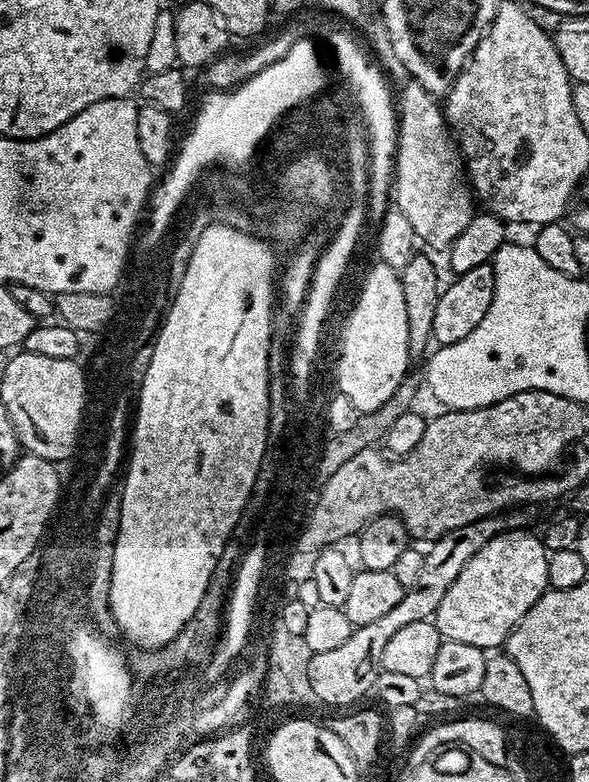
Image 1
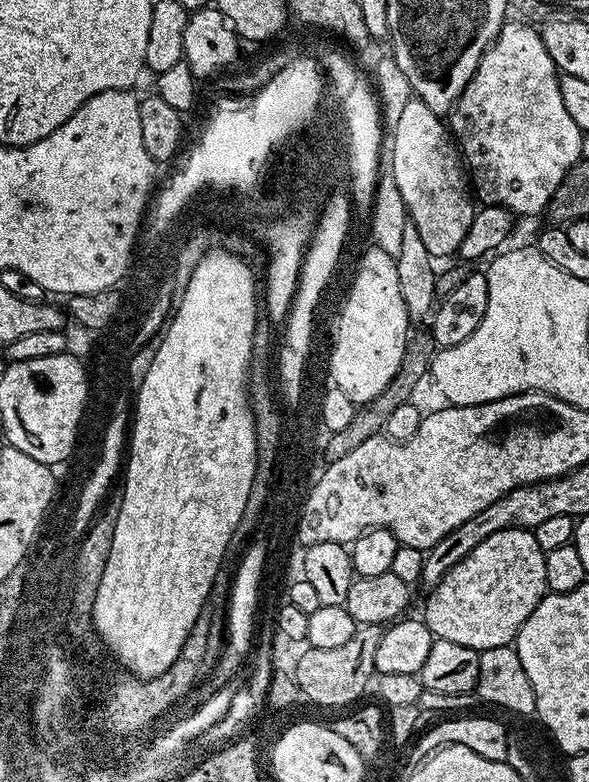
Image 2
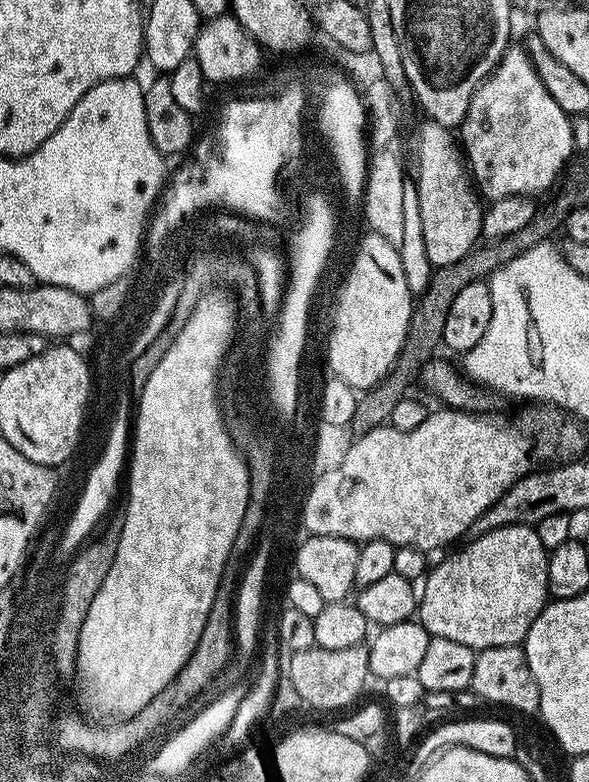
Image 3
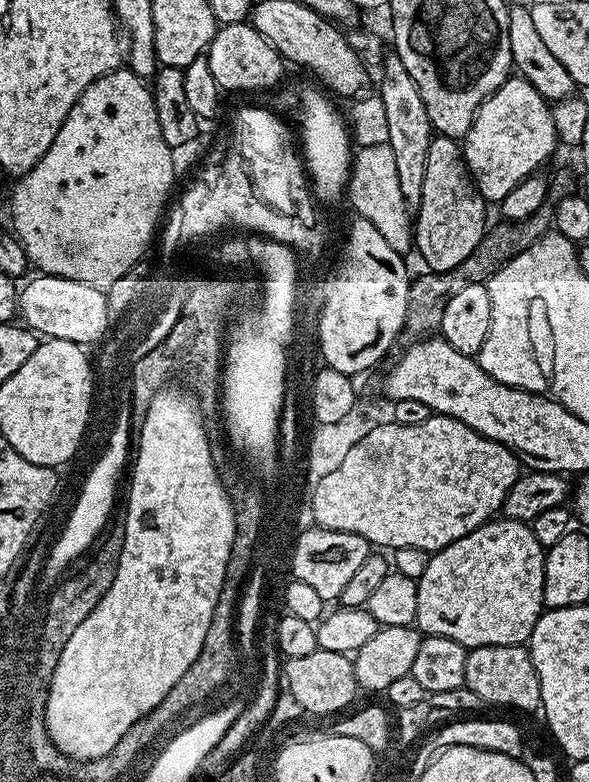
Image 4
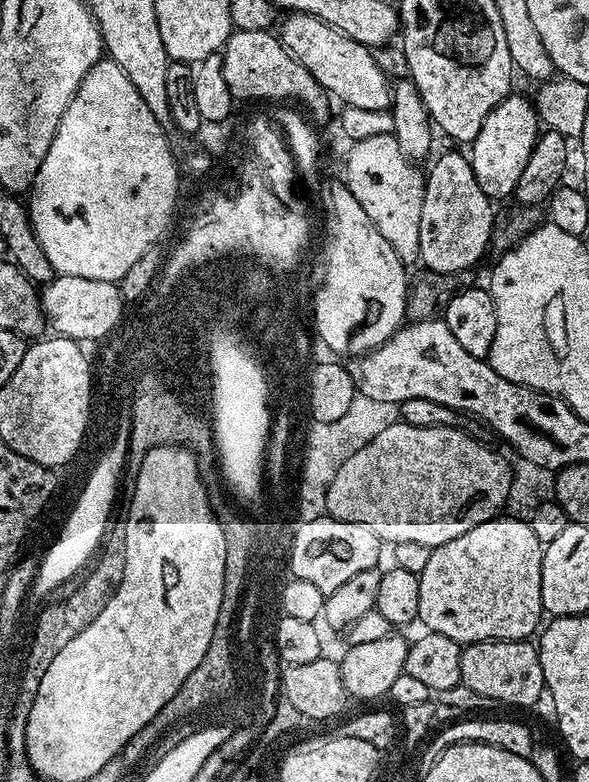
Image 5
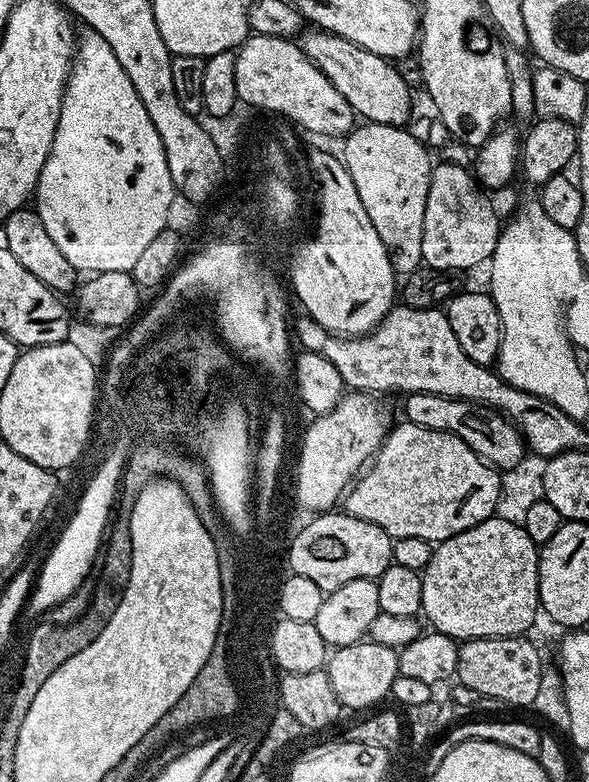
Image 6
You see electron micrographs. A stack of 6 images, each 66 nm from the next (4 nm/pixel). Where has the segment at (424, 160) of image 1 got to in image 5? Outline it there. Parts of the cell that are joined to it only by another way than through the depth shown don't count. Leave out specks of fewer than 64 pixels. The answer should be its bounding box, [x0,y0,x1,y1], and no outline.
[419,151,494,274]

